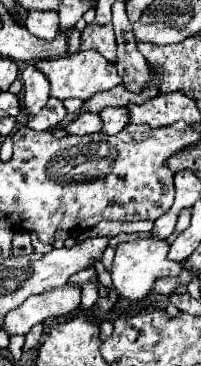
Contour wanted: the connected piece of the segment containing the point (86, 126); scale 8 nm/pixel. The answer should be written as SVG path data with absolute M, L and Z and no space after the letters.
M80 113L74 121L70 121L64 131L72 133L72 135L88 135L88 133L96 133L102 129L102 119L94 113Z

